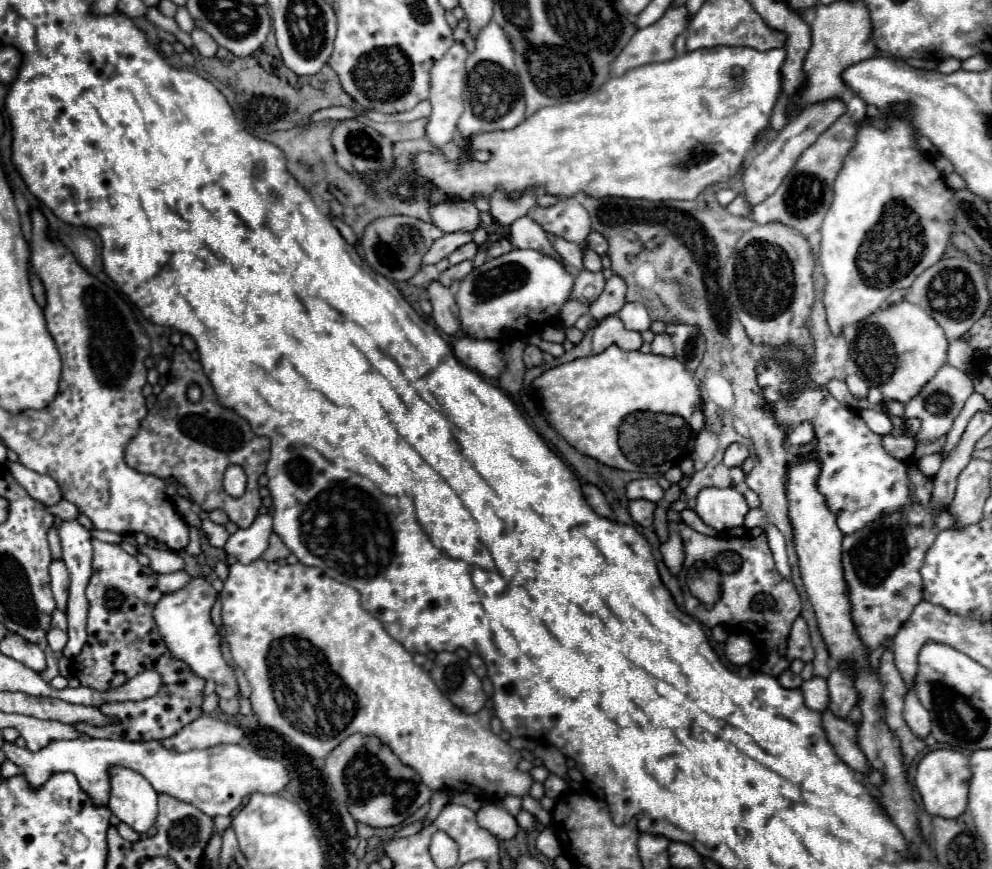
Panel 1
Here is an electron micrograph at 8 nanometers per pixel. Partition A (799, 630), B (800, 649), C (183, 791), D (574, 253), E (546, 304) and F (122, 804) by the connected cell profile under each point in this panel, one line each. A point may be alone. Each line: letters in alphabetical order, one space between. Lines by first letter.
A B
C
D
E
F

